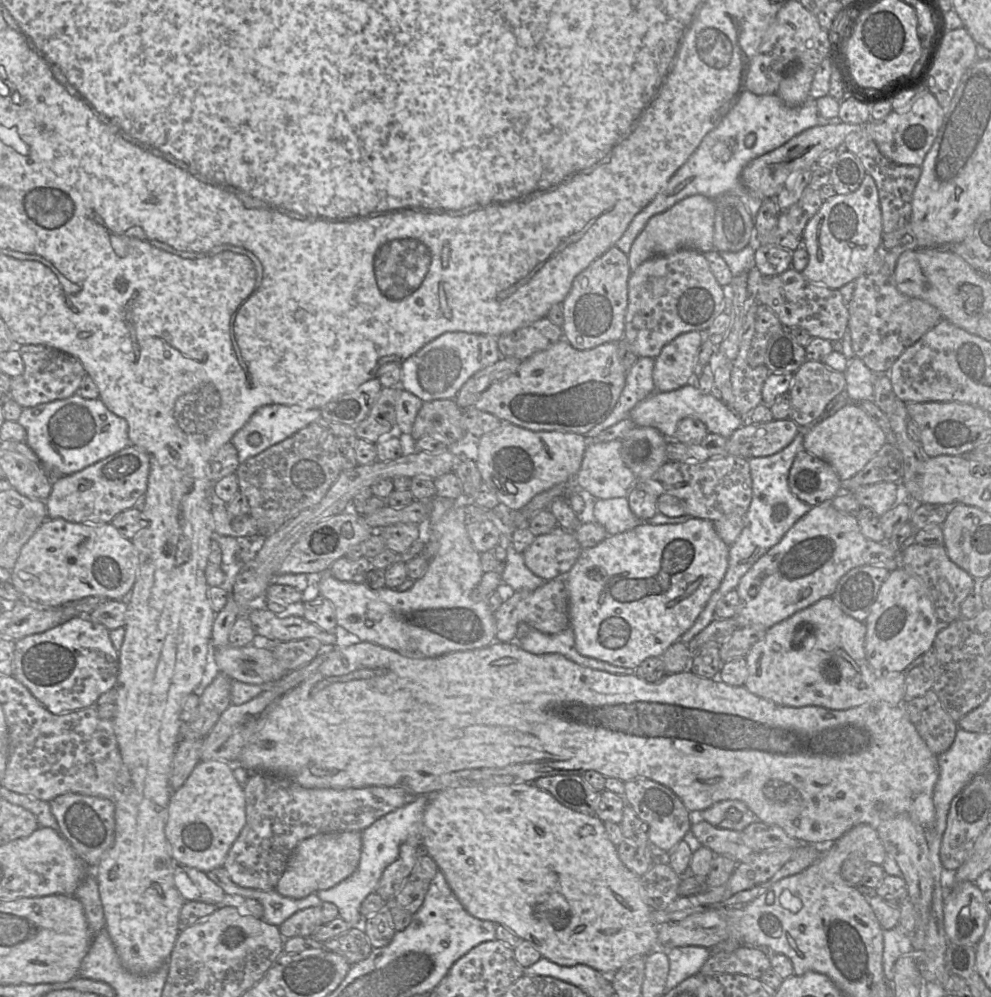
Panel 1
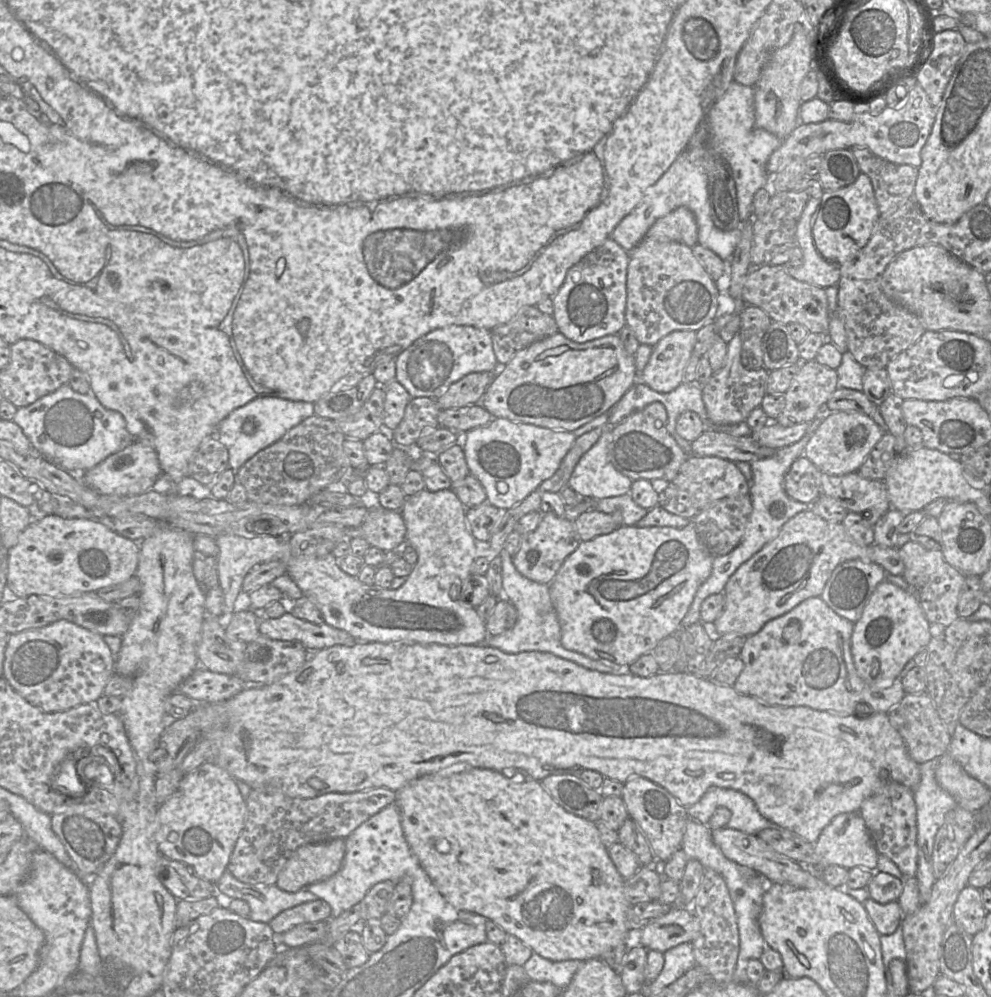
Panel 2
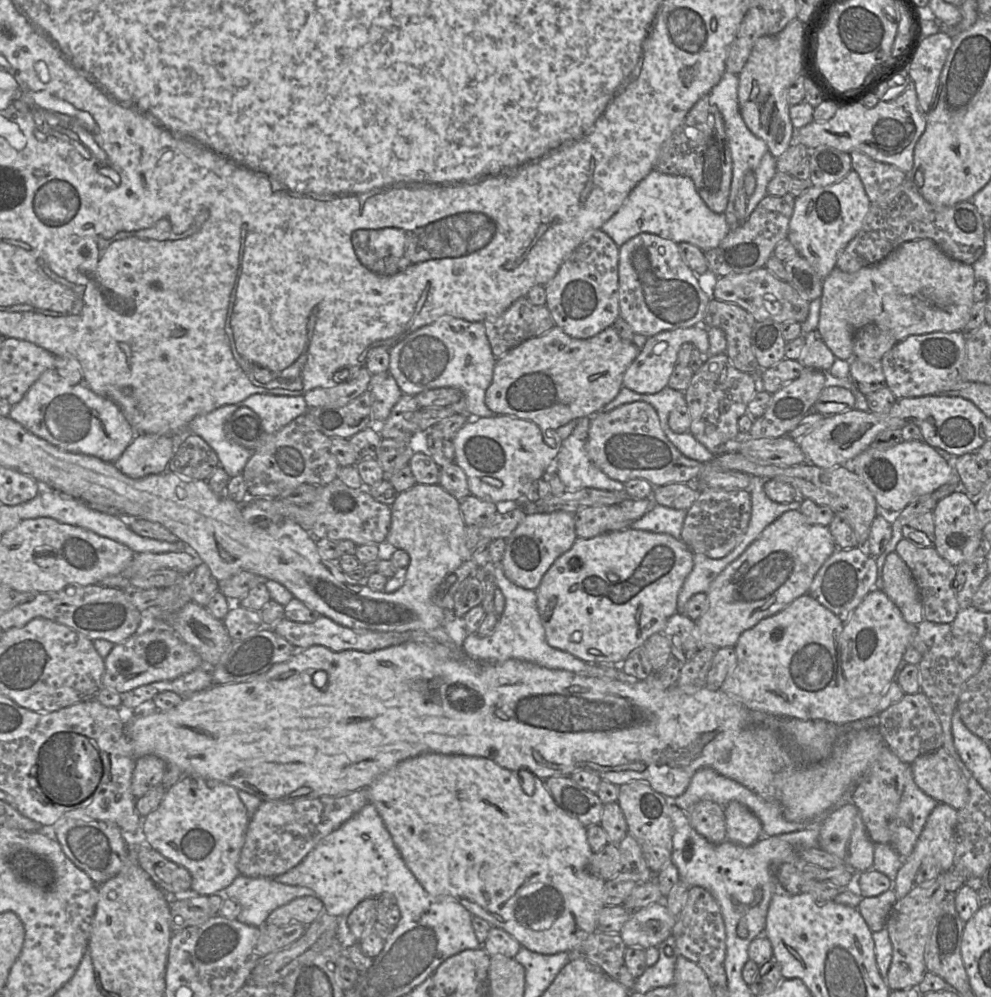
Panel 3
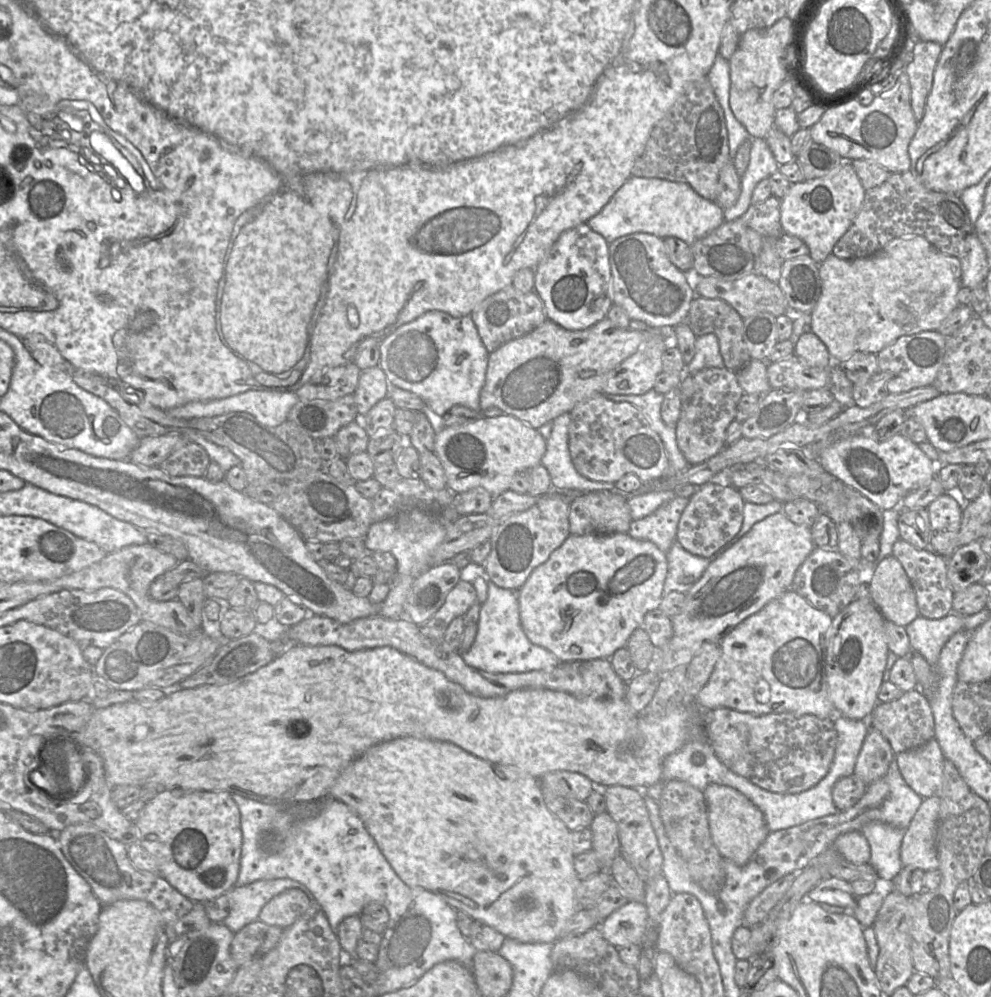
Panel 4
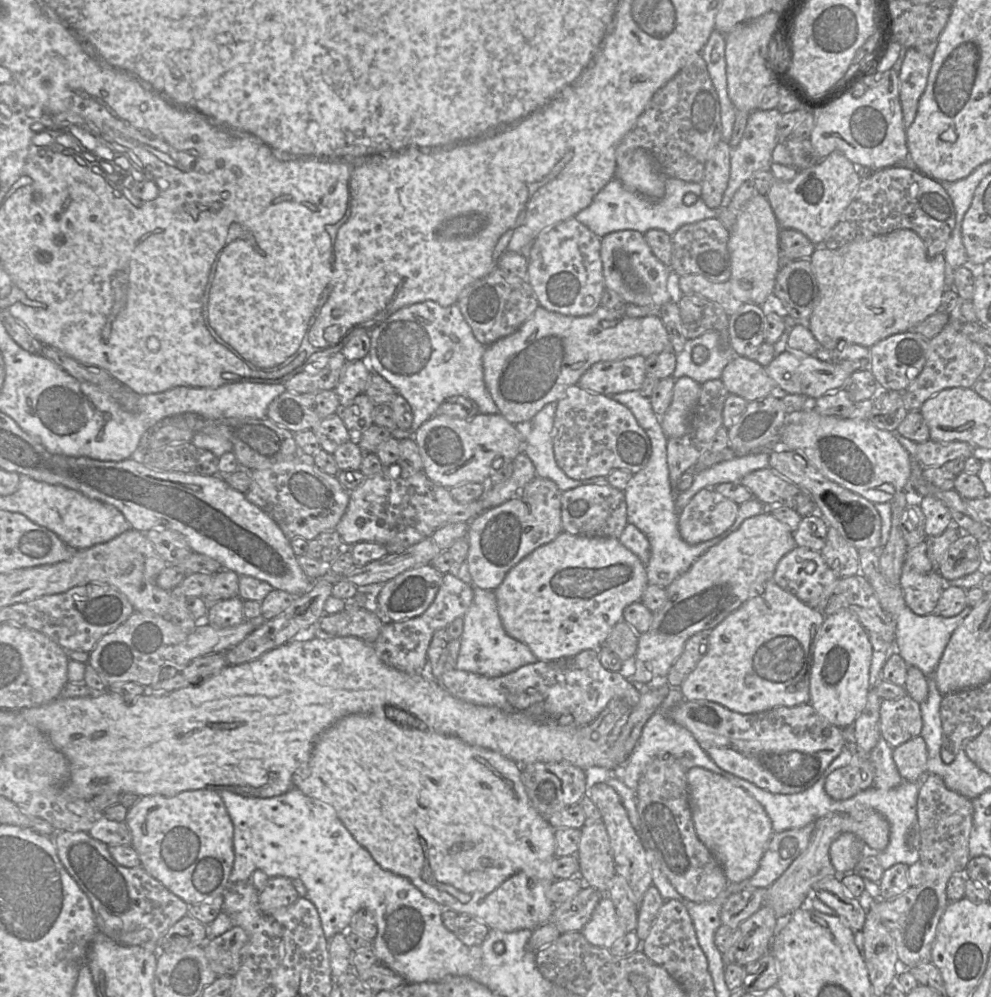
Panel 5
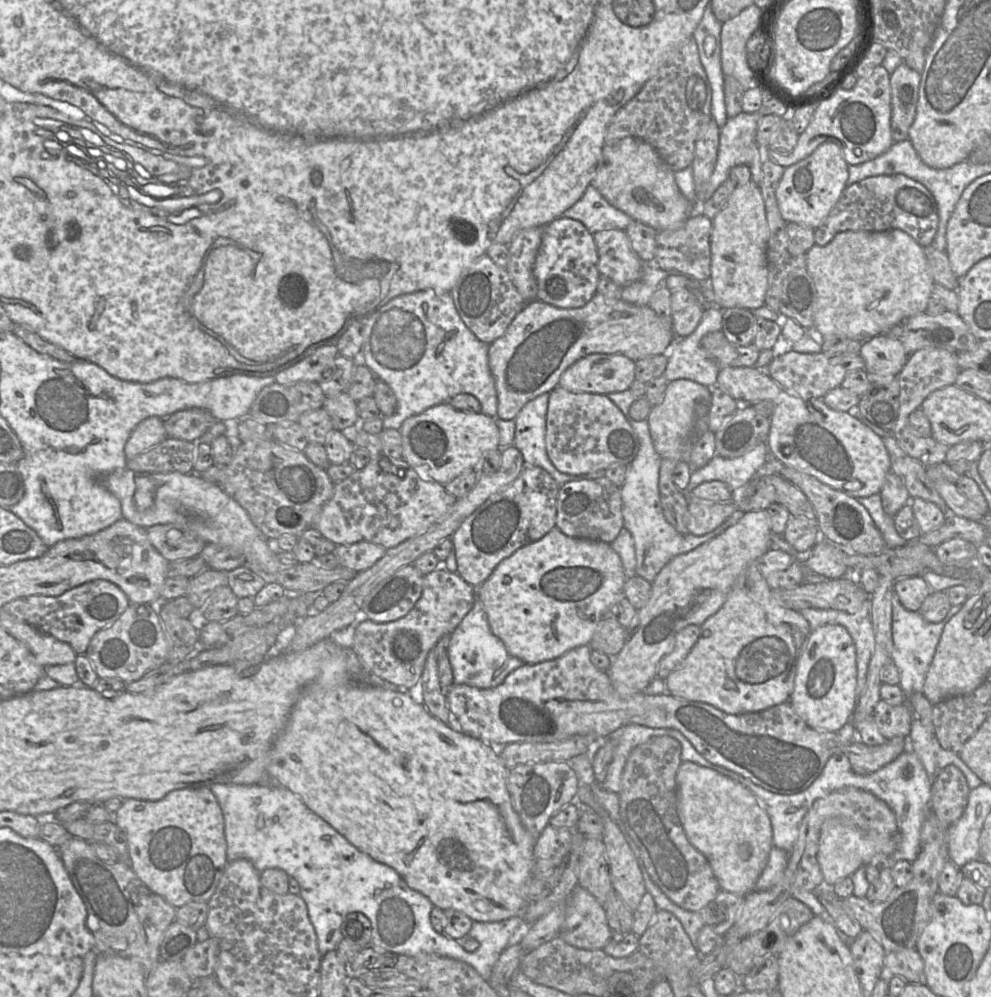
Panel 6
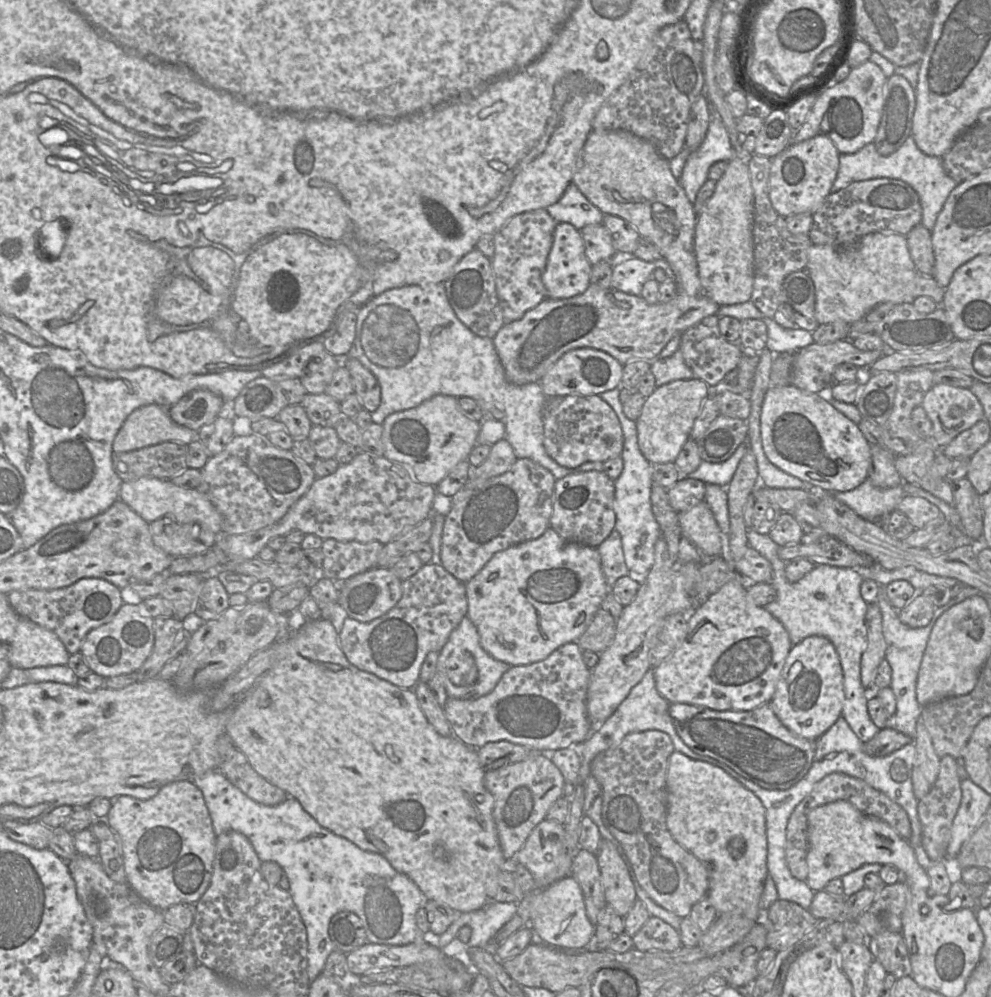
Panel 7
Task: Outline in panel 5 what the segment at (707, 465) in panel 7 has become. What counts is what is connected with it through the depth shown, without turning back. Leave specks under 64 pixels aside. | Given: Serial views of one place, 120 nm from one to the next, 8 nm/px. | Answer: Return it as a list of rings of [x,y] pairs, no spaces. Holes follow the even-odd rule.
[[[771,452],[748,453],[731,460],[723,461],[699,472],[693,472],[691,487],[675,496],[677,510],[683,509],[691,498],[700,490],[714,488],[721,483],[740,483],[741,479],[759,469],[769,467]]]

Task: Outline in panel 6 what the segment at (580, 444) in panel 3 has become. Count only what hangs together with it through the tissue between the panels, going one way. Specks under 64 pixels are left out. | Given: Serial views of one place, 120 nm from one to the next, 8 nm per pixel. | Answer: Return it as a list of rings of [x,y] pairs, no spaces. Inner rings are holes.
[[[543,393],[529,401],[514,419],[516,426],[514,446],[522,453],[526,465],[546,470],[559,487],[567,482],[605,477],[603,470],[580,475],[564,474],[552,464],[546,450],[549,397],[550,393]]]

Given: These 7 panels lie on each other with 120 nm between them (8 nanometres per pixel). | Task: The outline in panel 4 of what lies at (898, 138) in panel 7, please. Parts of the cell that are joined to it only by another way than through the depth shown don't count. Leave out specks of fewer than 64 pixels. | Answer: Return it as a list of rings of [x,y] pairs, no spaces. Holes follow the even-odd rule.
[[[918,41],[913,47],[913,58],[907,66],[907,75],[911,87],[911,107],[918,122],[924,115],[942,49],[942,45],[931,41]]]

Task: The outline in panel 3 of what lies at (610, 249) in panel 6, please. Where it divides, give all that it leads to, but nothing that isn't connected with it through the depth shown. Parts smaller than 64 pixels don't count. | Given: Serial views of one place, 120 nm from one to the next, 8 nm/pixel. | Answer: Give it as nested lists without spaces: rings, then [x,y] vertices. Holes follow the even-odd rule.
[[[641,233],[619,247],[620,316],[636,334],[647,338],[662,331],[699,326],[711,297],[700,286],[697,275],[682,260],[678,244],[655,234]]]

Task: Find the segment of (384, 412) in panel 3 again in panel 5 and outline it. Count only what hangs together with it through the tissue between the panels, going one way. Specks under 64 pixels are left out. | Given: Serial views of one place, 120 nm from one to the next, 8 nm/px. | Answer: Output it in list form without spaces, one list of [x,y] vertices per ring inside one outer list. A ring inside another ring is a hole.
[[[347,361],[340,381],[333,389],[341,406],[347,406],[359,394],[364,394],[372,371],[369,362]]]

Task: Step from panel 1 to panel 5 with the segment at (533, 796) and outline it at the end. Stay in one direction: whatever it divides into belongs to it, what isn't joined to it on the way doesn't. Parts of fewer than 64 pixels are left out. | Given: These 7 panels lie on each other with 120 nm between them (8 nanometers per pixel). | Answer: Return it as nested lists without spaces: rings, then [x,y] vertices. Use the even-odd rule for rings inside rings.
[[[355,713],[341,718],[320,735],[309,760],[294,772],[292,782],[293,787],[304,794],[331,805],[354,839],[371,854],[382,869],[405,877],[443,909],[472,915],[490,929],[512,932],[520,929],[534,930],[549,922],[555,908],[547,898],[547,890],[555,881],[552,872],[552,864],[556,857],[555,829],[532,806],[521,773],[521,766],[513,760],[492,750],[469,745],[455,736],[407,728],[384,716]]]

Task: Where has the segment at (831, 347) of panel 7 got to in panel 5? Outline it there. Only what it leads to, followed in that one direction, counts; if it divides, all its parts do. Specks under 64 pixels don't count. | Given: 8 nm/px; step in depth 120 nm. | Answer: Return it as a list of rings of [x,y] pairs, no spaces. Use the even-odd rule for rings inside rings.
[[[789,347],[787,351],[775,356],[766,367],[766,372],[779,392],[801,394],[815,400],[827,393],[843,388],[851,375],[836,363],[821,361],[814,355],[809,356]]]

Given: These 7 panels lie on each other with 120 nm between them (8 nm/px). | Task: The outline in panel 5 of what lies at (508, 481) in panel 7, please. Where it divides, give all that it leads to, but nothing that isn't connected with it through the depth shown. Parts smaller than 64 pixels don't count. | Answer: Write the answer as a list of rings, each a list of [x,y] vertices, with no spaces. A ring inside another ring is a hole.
[[[537,476],[519,496],[468,522],[466,563],[475,588],[494,591],[515,565],[535,549],[552,542],[563,531],[561,497],[562,491],[555,482]]]

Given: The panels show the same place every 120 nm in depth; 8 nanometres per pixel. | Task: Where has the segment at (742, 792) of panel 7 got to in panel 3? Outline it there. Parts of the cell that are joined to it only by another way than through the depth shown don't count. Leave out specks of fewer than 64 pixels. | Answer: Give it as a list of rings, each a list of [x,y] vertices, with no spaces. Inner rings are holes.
[[[740,802],[724,806],[726,839],[743,846],[751,846],[762,837],[762,825],[757,816]]]

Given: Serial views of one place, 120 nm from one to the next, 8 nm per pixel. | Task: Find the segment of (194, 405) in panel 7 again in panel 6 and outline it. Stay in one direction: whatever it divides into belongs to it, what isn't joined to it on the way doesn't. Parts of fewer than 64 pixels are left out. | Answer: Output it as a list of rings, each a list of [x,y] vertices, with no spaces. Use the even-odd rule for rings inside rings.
[[[191,408],[177,411],[164,420],[168,438],[187,440],[197,443],[203,434],[215,422],[213,416],[206,410]]]

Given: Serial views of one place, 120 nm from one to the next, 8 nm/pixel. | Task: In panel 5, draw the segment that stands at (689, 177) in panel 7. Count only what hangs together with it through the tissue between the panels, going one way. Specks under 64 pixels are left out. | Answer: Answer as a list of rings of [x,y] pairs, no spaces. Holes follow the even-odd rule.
[[[776,108],[755,110],[749,114],[740,143],[737,146],[730,147],[730,177],[727,189],[722,198],[721,207],[726,207],[731,202],[735,192],[754,172],[770,169],[772,152],[776,144],[780,141],[785,141],[779,140],[778,137],[778,124],[781,116],[782,113]]]

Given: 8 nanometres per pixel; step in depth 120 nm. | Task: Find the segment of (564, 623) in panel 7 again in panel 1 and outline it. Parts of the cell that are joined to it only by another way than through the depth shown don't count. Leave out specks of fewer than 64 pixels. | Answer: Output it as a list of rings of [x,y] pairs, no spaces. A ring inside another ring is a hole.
[[[691,517],[680,524],[649,524],[644,522],[628,531],[608,535],[594,547],[582,549],[577,561],[564,577],[569,594],[570,626],[575,634],[577,651],[587,657],[633,669],[649,657],[662,657],[667,648],[680,640],[681,636],[692,627],[713,592],[720,586],[728,568],[729,548],[717,534],[712,521]]]

